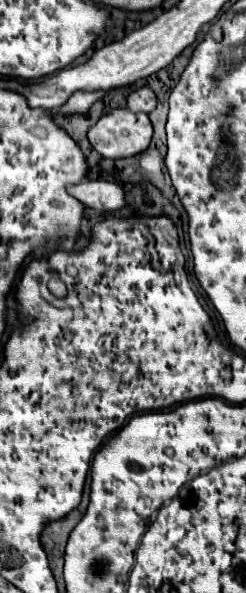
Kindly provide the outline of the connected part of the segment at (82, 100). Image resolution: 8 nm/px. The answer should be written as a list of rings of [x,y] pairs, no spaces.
[[[80,92],[80,94],[74,94],[66,104],[64,104],[64,108],[60,108],[58,112],[60,114],[74,114],[74,112],[86,112],[98,98],[102,98],[104,94],[84,94],[84,92]]]

